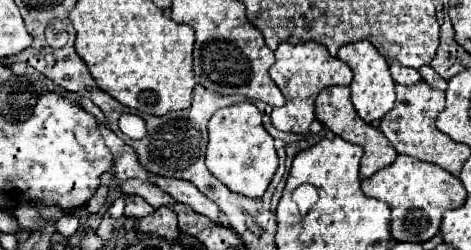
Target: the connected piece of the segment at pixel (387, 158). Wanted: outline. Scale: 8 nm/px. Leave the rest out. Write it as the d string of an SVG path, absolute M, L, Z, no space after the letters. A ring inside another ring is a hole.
M328 87L328 89L324 89L316 99L316 119L324 127L328 127L332 133L340 135L342 139L364 147L364 157L362 157L362 163L360 163L360 177L362 179L366 179L366 177L374 175L376 171L388 167L398 157L396 149L388 143L384 133L380 129L374 129L372 125L364 123L358 117L358 113L356 113L356 109L354 109L354 105L350 101L350 87Z

